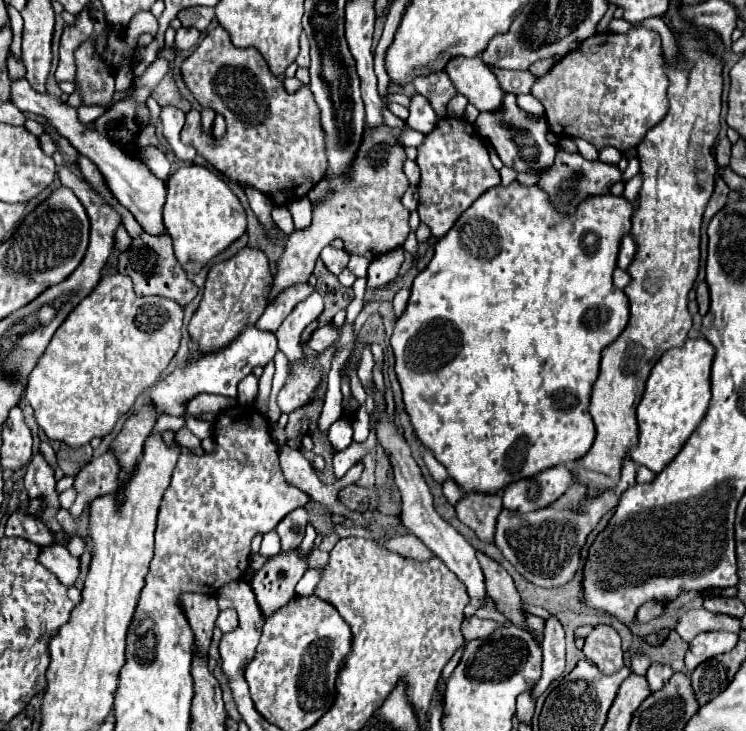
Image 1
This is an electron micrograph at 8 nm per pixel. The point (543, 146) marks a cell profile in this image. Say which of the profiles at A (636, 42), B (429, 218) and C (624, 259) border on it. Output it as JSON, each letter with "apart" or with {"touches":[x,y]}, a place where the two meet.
{"A":{"touches":[548,124]},"B":{"touches":[476,131]},"C":"apart"}

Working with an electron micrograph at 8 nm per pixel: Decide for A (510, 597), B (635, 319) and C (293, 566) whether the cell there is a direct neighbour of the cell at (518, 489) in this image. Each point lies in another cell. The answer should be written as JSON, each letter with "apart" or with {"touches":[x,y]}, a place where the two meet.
{"A":"apart","B":{"touches":[571,472]},"C":"apart"}

